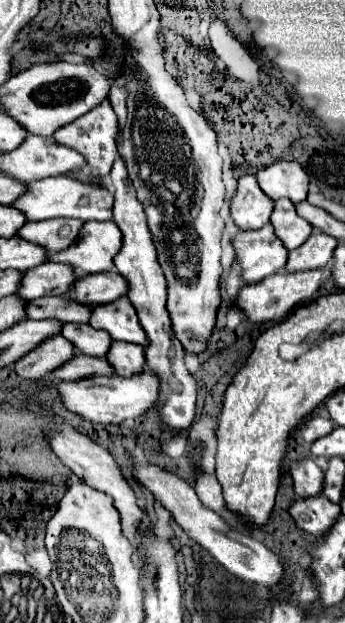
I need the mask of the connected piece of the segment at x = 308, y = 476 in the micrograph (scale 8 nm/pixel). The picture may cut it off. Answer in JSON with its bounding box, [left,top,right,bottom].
[288,459,324,497]

